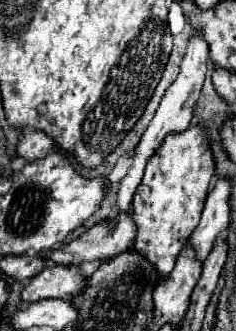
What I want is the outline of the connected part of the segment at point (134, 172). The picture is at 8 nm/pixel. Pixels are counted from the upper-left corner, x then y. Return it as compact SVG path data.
M193 31L191 39L189 39L189 45L187 45L187 51L185 51L183 61L181 61L181 73L179 73L179 77L173 81L173 85L167 89L165 97L161 99L159 109L157 109L153 121L149 123L149 127L147 127L147 131L143 133L139 145L135 147L135 155L133 155L131 167L129 167L127 175L123 177L123 181L119 183L119 193L117 193L117 203L115 203L115 211L117 211L117 213L129 211L129 203L131 203L131 199L133 199L133 193L135 193L137 185L141 183L145 165L147 165L147 161L153 157L155 149L159 149L159 145L163 143L165 135L169 135L169 133L181 133L181 131L185 131L185 129L189 127L191 117L193 117L193 105L195 105L195 101L199 99L199 91L201 91L203 81L205 81L207 61L209 61L209 45L205 43L201 31Z

